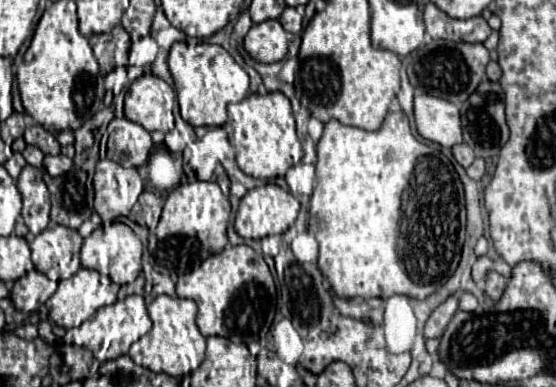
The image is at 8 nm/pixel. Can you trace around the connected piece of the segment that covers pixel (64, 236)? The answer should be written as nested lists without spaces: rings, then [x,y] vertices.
[[[55,225],[39,233],[31,243],[33,265],[35,271],[47,275],[49,281],[57,283],[62,279],[69,279],[81,269],[79,263],[79,249],[81,249],[81,235],[75,229]]]

